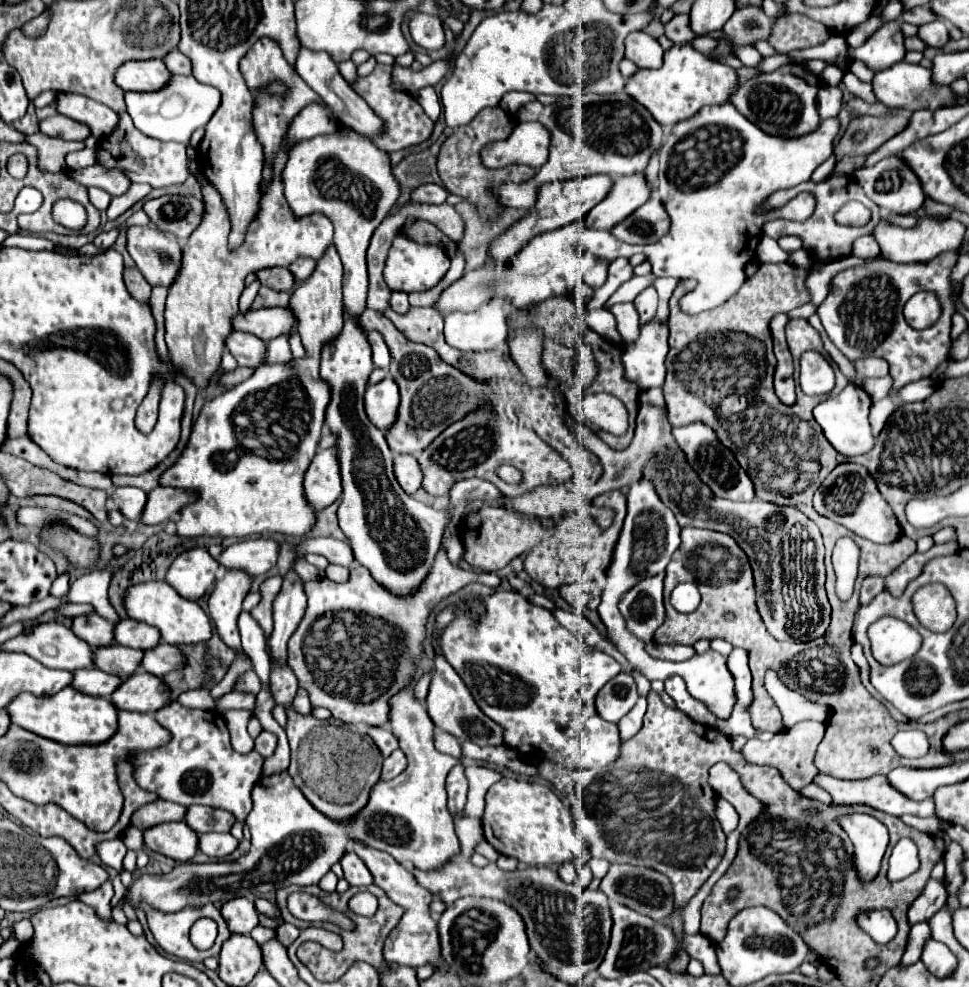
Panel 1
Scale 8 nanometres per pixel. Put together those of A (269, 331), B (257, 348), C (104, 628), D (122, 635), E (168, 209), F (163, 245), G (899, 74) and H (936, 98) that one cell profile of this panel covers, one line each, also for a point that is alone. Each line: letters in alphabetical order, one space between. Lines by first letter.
A
B
C
D
E
F
G H

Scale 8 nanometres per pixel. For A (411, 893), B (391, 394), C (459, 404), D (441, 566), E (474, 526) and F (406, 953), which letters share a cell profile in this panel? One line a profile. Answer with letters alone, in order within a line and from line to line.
A F
B
C
D
E

